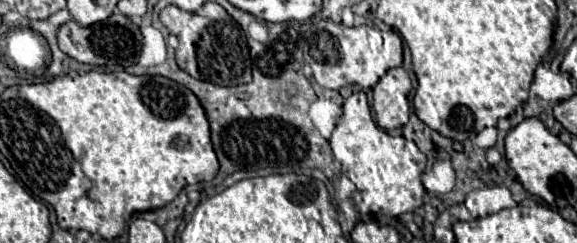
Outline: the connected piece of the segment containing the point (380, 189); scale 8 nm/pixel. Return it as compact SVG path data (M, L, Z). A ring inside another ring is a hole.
M356 91L344 101L344 115L330 137L330 147L334 159L342 165L342 173L356 185L356 195L362 199L356 207L362 215L398 217L416 211L424 203L426 189L422 185L422 173L426 168L426 155L414 141L404 137L403 128L402 136L392 136L372 121L364 91Z

